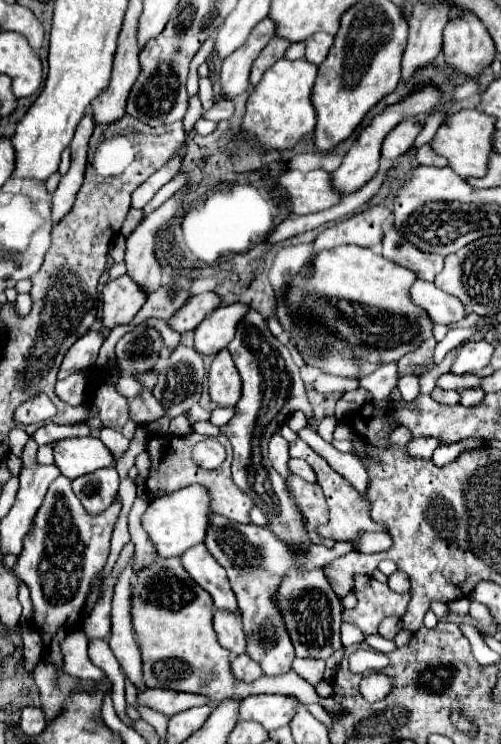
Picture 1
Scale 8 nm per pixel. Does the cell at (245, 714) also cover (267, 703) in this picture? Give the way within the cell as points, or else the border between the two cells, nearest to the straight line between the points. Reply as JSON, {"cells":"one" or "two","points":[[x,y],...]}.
{"cells":"one","points":[[256,708]]}

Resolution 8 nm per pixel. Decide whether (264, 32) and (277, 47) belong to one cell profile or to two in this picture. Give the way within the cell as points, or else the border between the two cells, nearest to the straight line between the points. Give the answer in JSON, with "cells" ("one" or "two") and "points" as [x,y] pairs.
{"cells":"two","points":[[251,85],[250,72],[252,64],[254,64],[260,52],[265,48],[265,45],[268,45],[275,36]]}

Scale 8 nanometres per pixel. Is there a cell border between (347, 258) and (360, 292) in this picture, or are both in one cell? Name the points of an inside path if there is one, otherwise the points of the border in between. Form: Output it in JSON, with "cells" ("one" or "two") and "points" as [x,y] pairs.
{"cells":"one","points":[[355,275]]}

